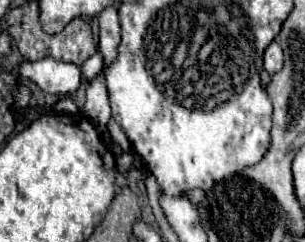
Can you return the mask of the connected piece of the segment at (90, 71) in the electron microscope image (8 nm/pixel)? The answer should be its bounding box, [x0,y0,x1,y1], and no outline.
[82,51,104,83]

